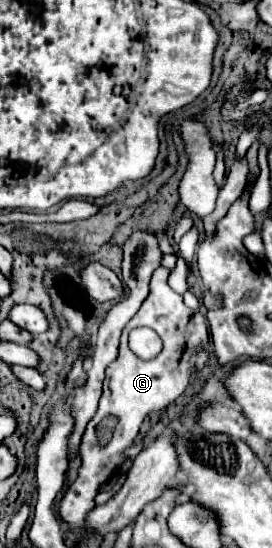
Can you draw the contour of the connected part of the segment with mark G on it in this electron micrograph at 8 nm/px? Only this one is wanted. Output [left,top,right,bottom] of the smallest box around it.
[59,266,209,528]

